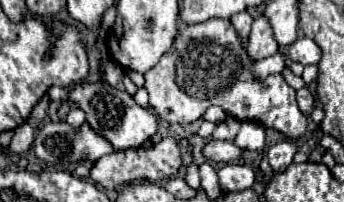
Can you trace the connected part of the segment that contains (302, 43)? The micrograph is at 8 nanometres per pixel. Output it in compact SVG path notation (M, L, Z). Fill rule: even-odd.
M299 38L289 46L289 58L303 66L317 64L321 58L321 50L311 38Z

